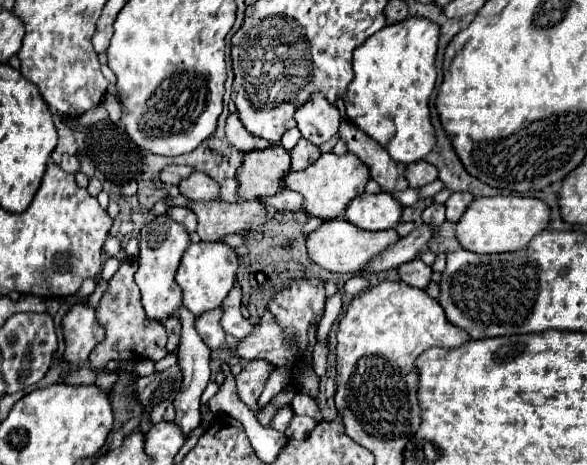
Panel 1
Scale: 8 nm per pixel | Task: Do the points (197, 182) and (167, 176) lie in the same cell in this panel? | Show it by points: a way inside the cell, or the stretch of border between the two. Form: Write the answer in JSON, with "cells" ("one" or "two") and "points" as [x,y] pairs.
{"cells":"two","points":[[177,186],[184,179],[187,179],[187,176],[192,175],[192,173],[195,170]]}

